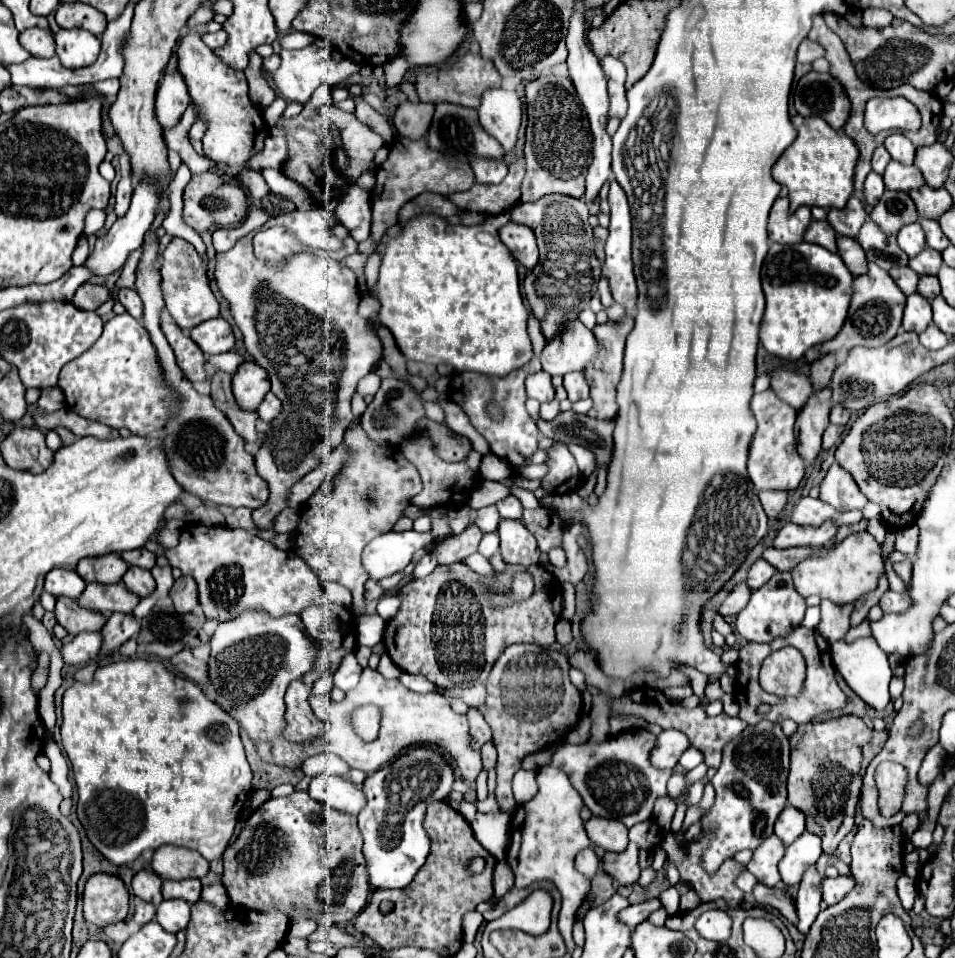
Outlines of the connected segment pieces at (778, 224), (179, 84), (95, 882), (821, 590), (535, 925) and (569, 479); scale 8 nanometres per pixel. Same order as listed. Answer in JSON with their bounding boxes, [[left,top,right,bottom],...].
[[768,198,810,244],[156,72,190,128],[84,874,128,928],[792,532,884,604],[506,890,552,934],[542,443,580,494]]

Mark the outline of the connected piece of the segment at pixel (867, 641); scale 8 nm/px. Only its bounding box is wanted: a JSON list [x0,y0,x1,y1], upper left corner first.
[830,636,892,710]

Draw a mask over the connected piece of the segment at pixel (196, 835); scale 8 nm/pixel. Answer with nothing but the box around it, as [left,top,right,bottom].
[62,658,252,866]

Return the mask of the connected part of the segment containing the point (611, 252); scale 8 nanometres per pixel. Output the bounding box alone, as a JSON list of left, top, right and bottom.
[606,180,636,314]

